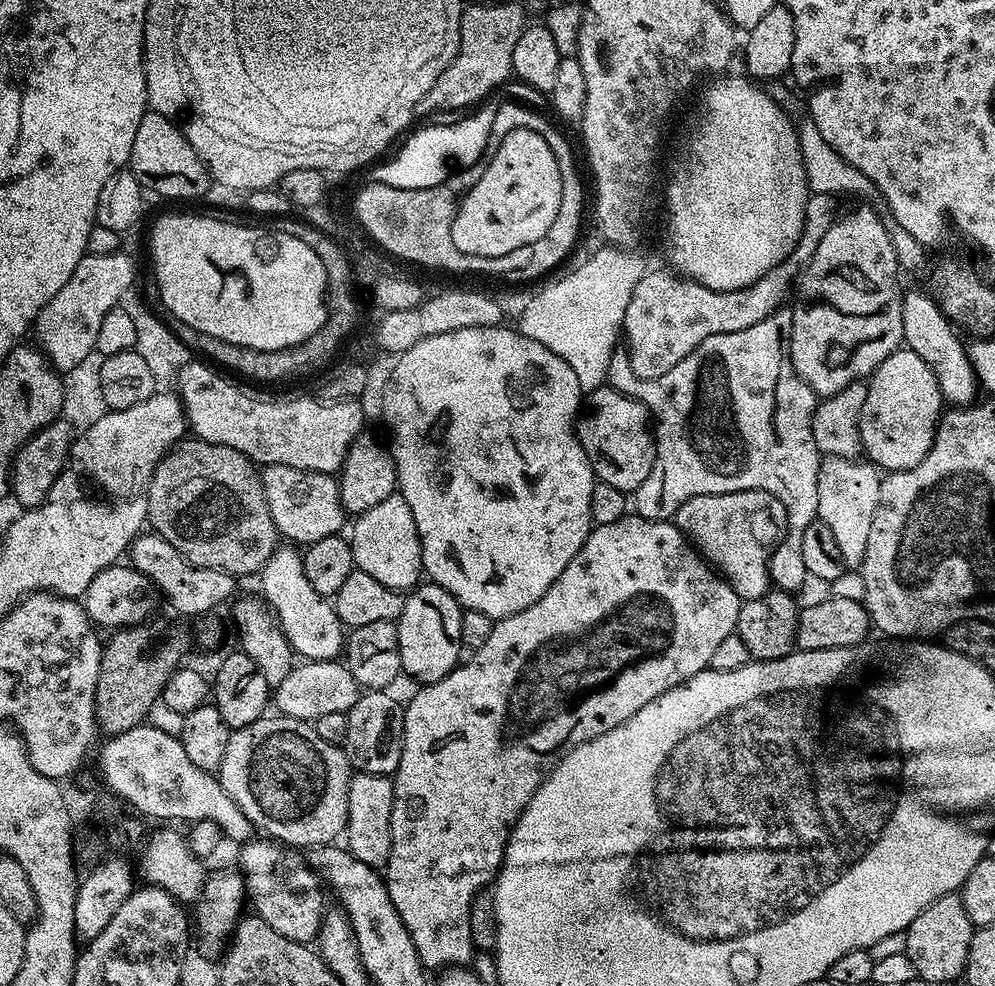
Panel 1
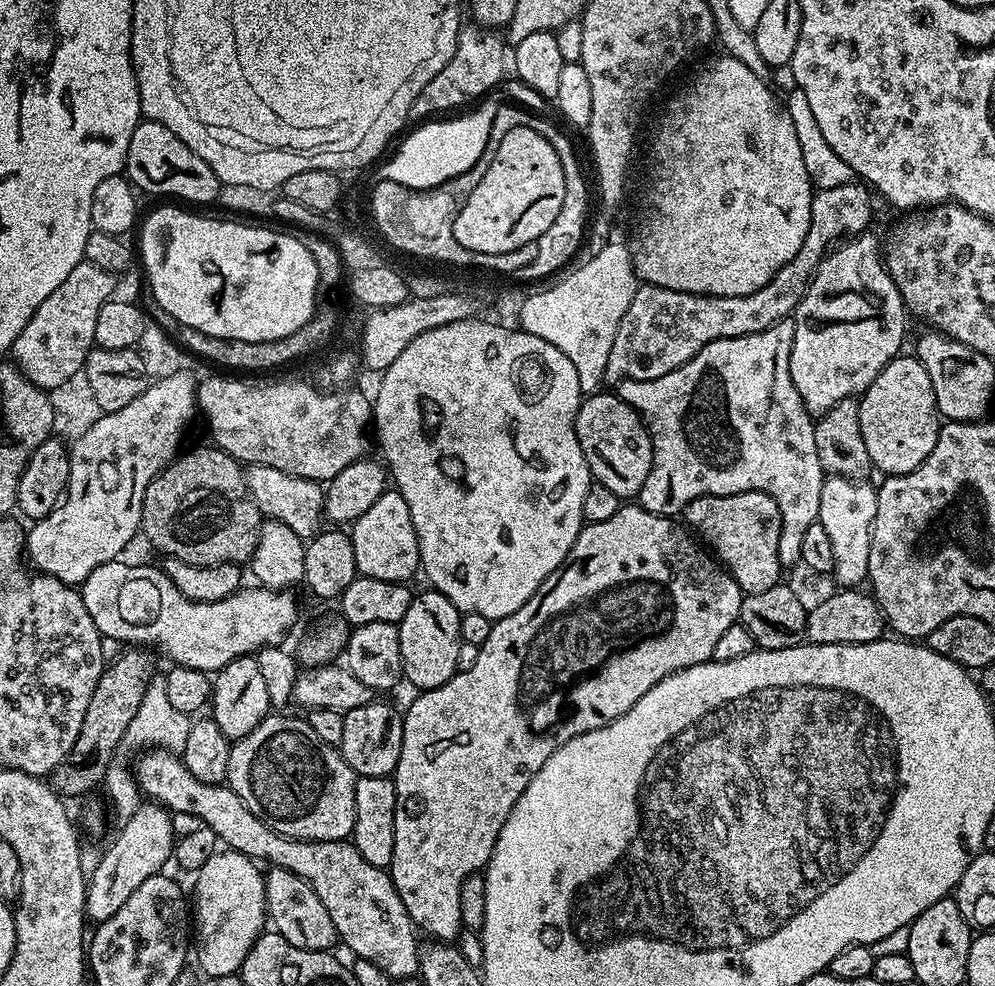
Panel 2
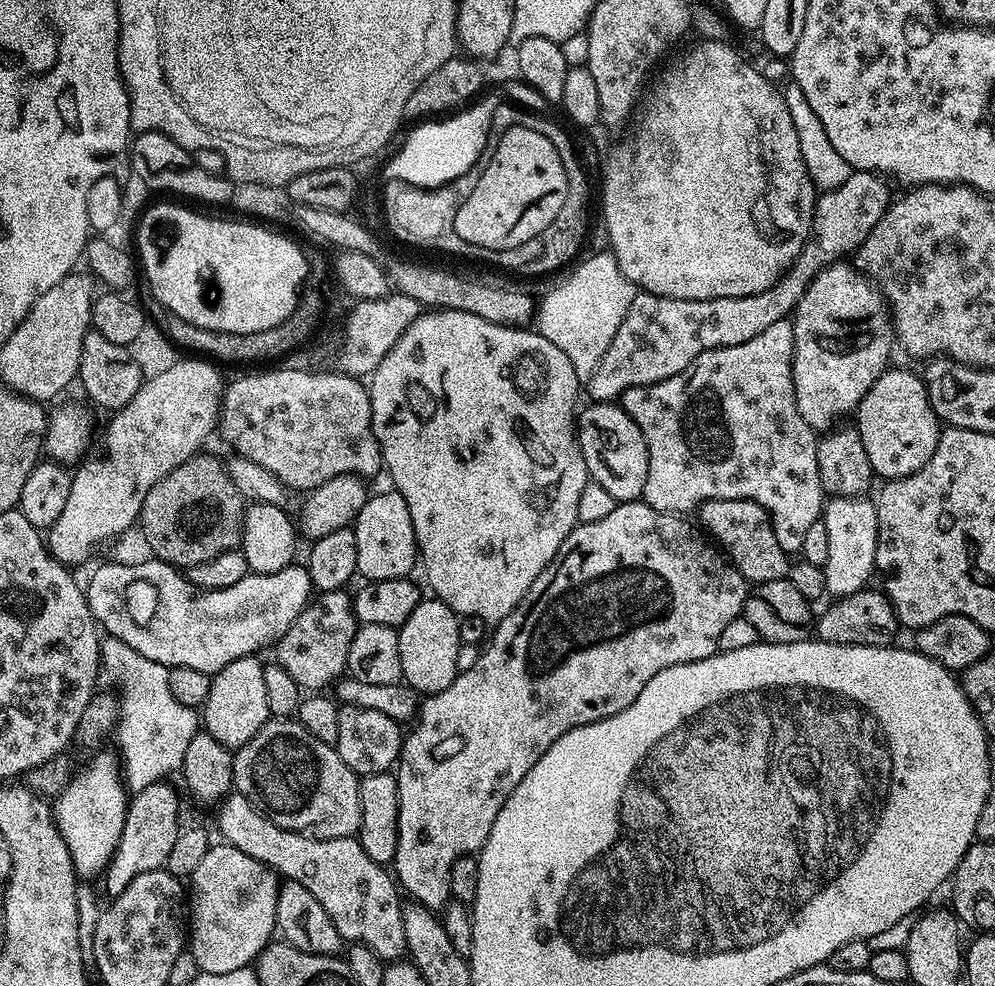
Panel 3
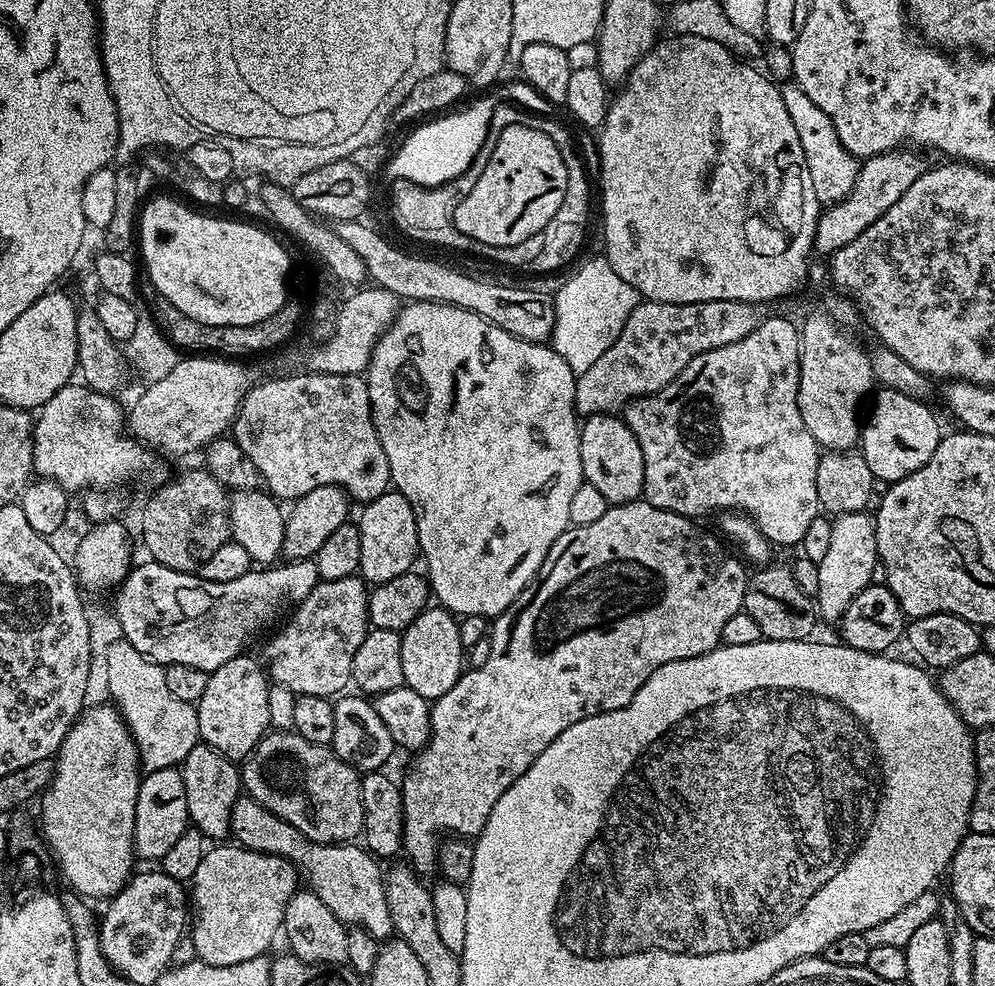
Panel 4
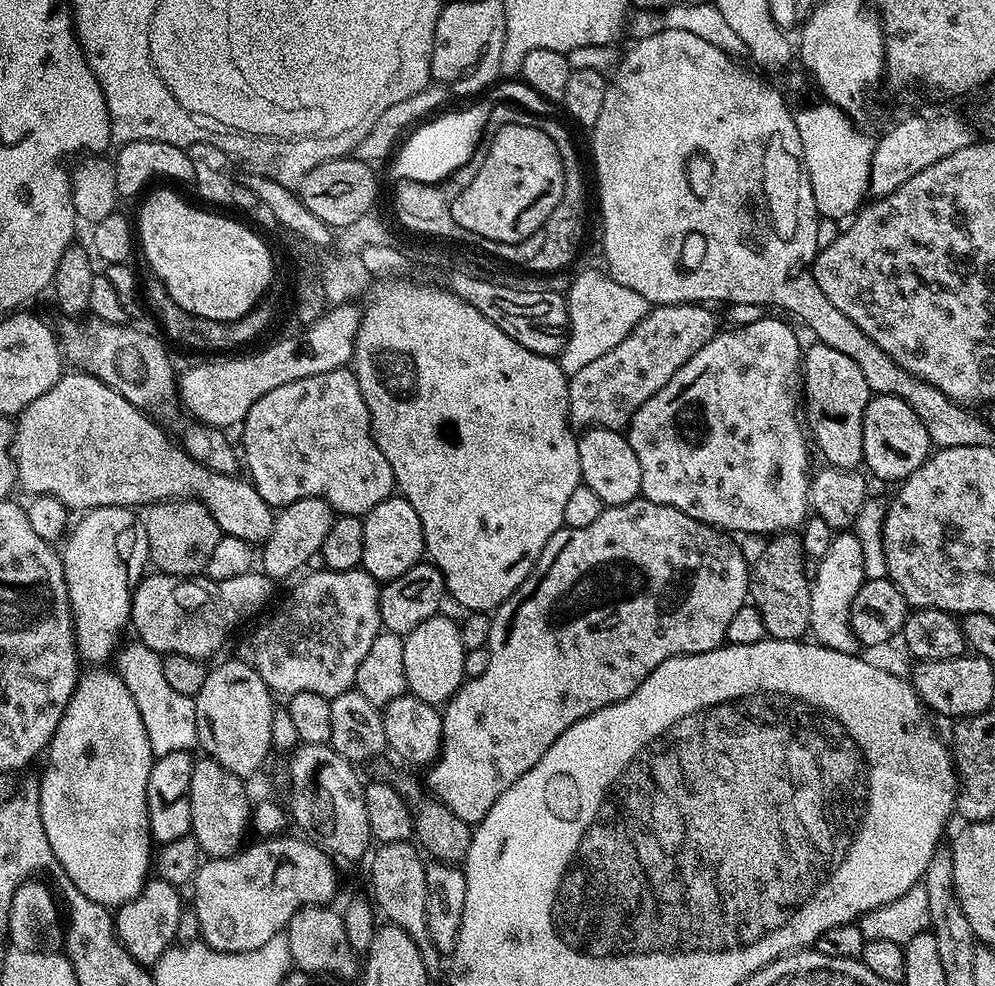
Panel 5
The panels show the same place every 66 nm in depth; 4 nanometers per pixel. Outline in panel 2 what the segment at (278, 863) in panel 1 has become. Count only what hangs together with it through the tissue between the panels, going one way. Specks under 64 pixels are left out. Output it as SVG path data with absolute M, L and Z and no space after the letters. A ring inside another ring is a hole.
M269 867L263 873L265 886L265 906L267 919L271 927L290 946L298 946L302 950L314 950L315 952L329 951L337 943L336 927L330 922L330 914L326 906L322 906L322 898L314 894L314 890L298 874L294 874L285 868Z

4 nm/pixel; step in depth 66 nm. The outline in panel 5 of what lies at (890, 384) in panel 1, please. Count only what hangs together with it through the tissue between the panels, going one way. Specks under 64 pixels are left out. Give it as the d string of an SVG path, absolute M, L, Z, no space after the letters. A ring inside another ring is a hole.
M873 395L869 400L864 417L862 418L862 450L864 451L863 467L869 468L880 480L896 480L902 482L918 466L922 466L930 455L930 449L933 447L931 438L927 436L926 428L922 424L918 414L902 398L896 396L878 396Z

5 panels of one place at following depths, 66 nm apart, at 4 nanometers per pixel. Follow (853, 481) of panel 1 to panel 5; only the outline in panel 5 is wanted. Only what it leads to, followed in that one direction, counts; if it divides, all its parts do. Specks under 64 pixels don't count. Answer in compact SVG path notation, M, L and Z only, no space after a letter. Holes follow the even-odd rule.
M844 530L833 535L830 542L830 550L815 565L816 576L811 577L810 583L810 636L815 643L821 644L824 648L838 650L842 654L856 654L861 651L860 639L854 634L850 626L850 606L854 606L854 597L858 595L858 590L864 585L865 577L863 570L862 544L855 531Z

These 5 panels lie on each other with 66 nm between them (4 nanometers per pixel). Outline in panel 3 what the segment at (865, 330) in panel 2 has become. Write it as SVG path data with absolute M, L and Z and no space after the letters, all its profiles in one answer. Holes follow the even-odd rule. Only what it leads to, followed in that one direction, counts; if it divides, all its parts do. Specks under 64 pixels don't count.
M841 262L824 268L806 290L791 321L796 352L792 356L792 377L798 414L817 434L823 434L839 425L843 416L851 417L862 402L866 390L889 367L888 355L894 348L894 329L888 311L888 301L879 288L860 270Z

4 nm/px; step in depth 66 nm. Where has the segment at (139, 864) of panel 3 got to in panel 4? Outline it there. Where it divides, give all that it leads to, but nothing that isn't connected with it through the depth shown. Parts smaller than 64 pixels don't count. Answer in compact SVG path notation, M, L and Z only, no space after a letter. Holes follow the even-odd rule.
M179 767L148 772L141 779L138 798L136 799L136 809L134 810L134 838L132 843L135 855L139 859L141 856L144 860L159 862L166 854L166 850L170 850L170 846L174 846L174 842L178 842L178 838L182 838L182 834L189 827L188 807L186 806L186 782L182 782L182 774Z

